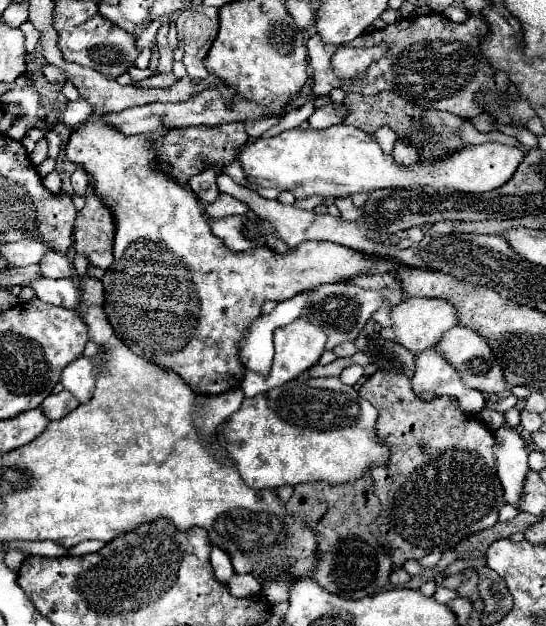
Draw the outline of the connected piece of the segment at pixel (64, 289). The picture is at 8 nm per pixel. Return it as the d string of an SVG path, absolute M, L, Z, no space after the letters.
M35 278L27 286L33 288L35 296L47 304L63 306L63 308L75 308L81 298L81 290L75 288L75 282L65 278L65 280L49 280L49 278Z

